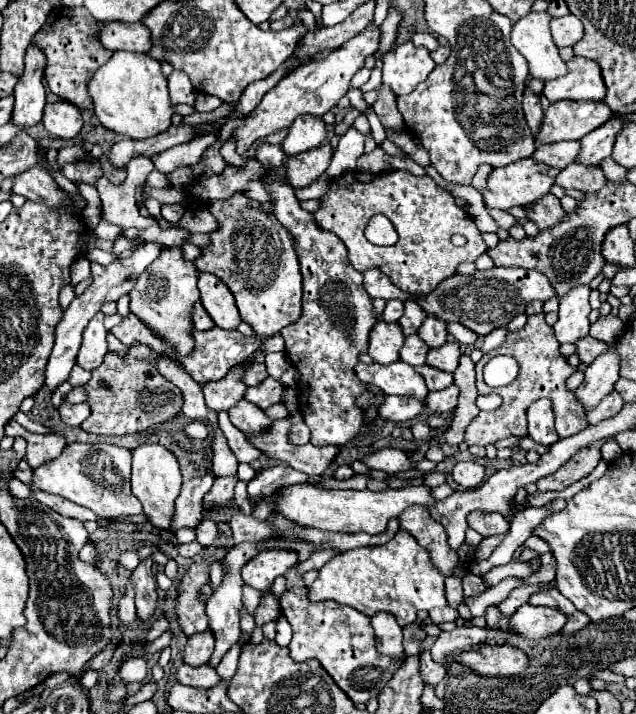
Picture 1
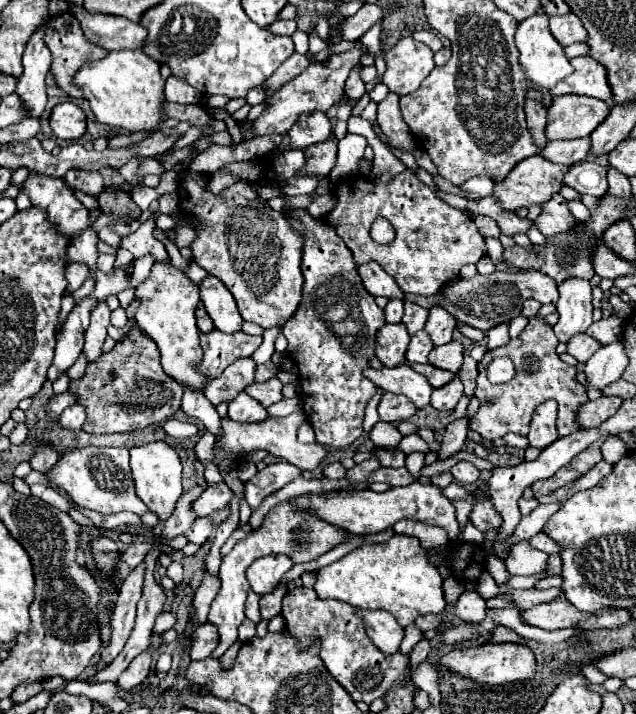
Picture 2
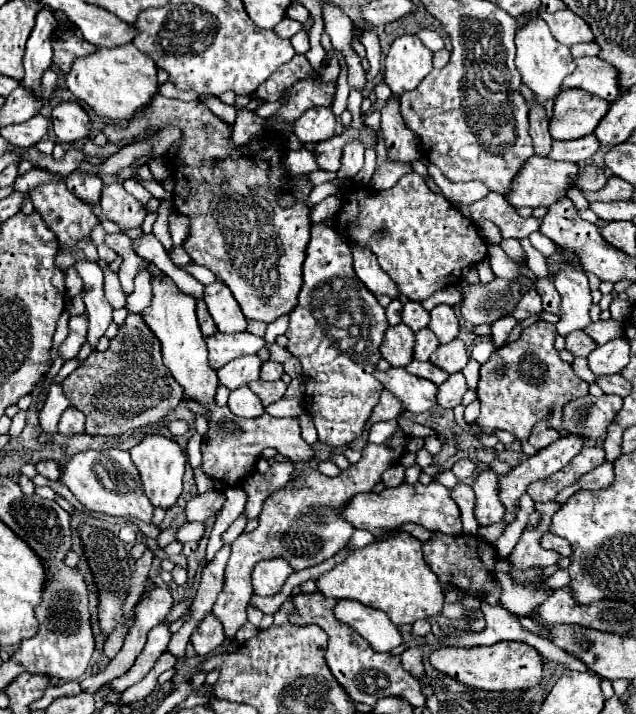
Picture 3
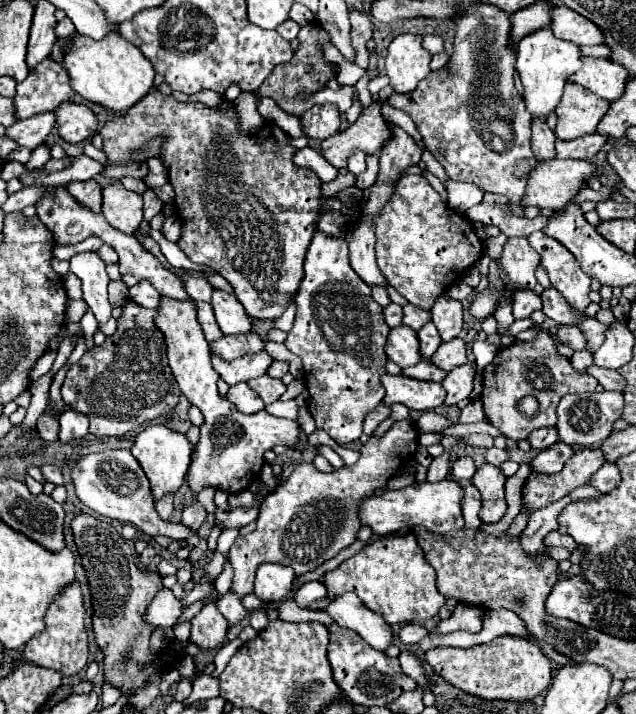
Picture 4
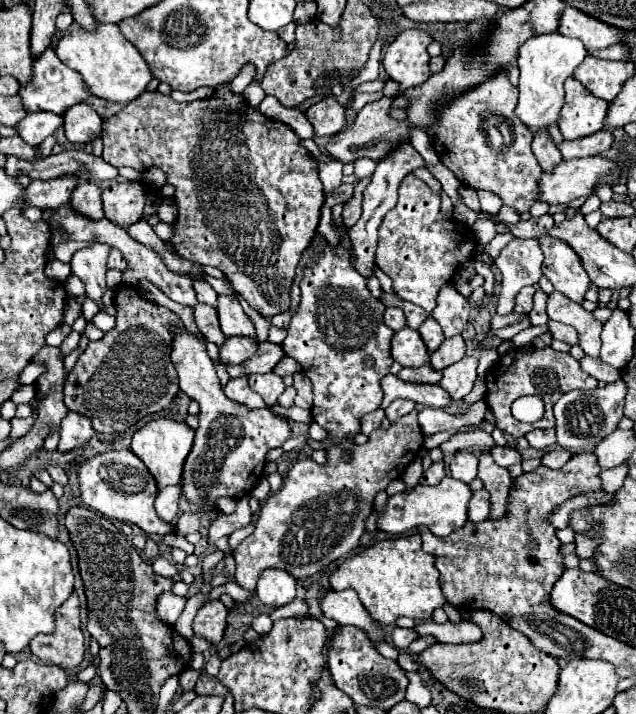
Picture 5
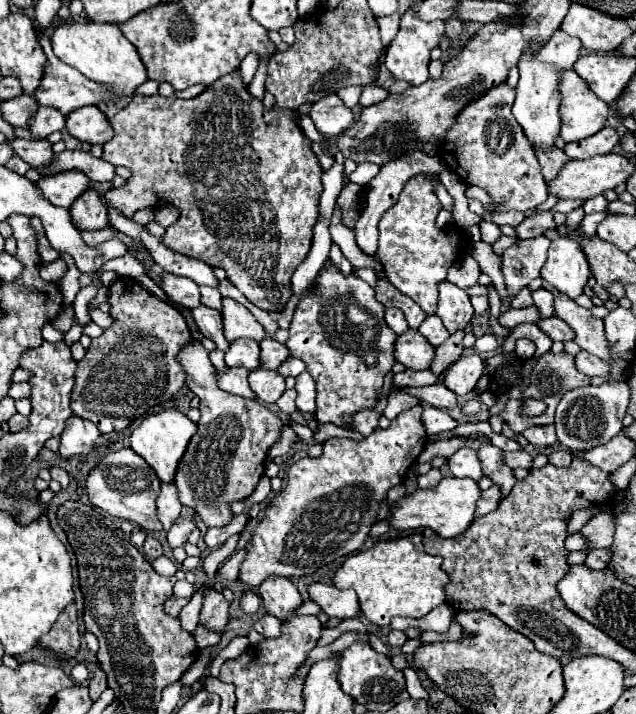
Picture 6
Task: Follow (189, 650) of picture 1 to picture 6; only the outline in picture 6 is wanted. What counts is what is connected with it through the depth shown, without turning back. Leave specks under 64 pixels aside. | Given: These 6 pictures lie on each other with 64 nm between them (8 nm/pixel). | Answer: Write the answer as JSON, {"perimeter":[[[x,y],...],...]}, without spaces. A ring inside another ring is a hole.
{"perimeter":[[[198,588],[204,596],[204,604],[202,604],[202,612],[200,612],[200,622],[210,628],[210,630],[224,630],[226,622],[228,622],[228,608],[230,602],[224,598],[222,592],[218,592],[216,588]]]}

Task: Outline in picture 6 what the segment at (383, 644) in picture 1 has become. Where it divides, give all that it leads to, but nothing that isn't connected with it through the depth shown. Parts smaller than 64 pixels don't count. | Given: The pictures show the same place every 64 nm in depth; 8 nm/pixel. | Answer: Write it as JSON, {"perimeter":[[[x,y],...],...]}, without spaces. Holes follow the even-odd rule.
{"perimeter":[[[314,582],[308,586],[310,598],[332,618],[354,618],[360,608],[358,608],[358,596],[354,590],[338,590],[332,584],[322,584]]]}

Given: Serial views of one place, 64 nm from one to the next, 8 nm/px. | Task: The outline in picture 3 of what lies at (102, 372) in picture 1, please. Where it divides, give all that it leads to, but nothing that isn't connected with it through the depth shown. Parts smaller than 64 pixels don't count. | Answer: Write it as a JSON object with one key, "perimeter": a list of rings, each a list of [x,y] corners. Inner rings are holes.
{"perimeter":[[[134,312],[128,314],[116,338],[110,340],[108,350],[90,354],[68,378],[64,378],[62,390],[66,398],[70,400],[70,404],[86,414],[86,434],[92,434],[92,436],[120,436],[128,430],[154,424],[166,418],[166,414],[174,410],[184,396],[184,392],[180,390],[180,384],[174,382],[172,374],[166,370],[162,362],[162,346],[156,334],[148,328],[148,324],[144,322],[144,316]]]}

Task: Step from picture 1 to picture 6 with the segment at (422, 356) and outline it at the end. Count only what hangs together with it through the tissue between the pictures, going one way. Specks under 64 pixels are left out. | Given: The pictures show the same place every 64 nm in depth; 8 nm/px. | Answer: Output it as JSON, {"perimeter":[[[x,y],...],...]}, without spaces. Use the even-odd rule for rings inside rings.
{"perimeter":[[[428,316],[422,326],[418,328],[422,332],[422,336],[426,336],[426,340],[432,344],[432,346],[440,346],[442,342],[446,342],[450,338],[450,332],[444,328],[444,322],[440,316]]]}

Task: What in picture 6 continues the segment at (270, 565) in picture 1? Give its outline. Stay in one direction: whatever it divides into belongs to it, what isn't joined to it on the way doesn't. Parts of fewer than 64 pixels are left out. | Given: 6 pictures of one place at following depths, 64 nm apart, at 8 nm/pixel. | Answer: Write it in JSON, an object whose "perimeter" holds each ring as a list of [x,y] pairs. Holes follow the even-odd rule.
{"perimeter":[[[282,576],[266,578],[260,586],[260,596],[264,600],[266,612],[278,618],[280,622],[288,622],[290,618],[296,618],[298,616],[296,610],[304,604],[296,586]]]}

